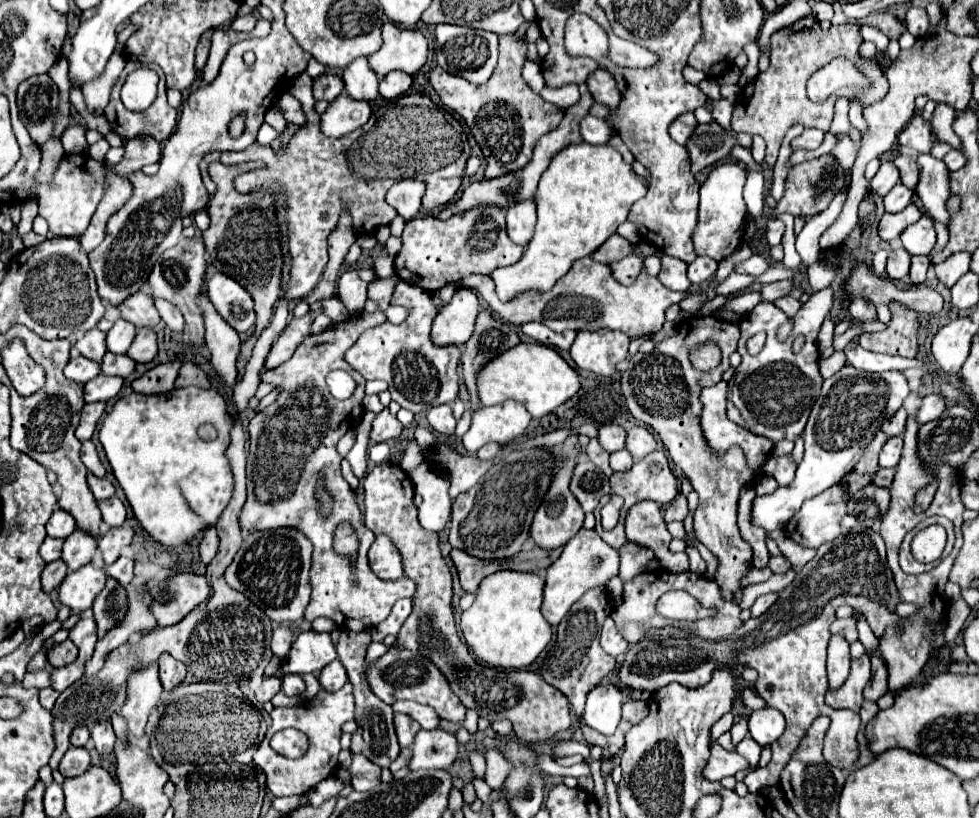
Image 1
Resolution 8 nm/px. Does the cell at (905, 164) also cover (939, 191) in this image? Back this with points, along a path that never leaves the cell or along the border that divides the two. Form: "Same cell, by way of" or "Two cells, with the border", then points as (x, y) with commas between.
Two cells, with the border (914, 190), (917, 188), (917, 185), (920, 181), (920, 167), (919, 165), (917, 165), (915, 155)

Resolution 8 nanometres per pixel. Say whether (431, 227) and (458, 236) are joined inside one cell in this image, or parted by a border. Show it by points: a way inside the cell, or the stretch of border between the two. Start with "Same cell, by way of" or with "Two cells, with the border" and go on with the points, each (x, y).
Same cell, by way of (443, 238)

